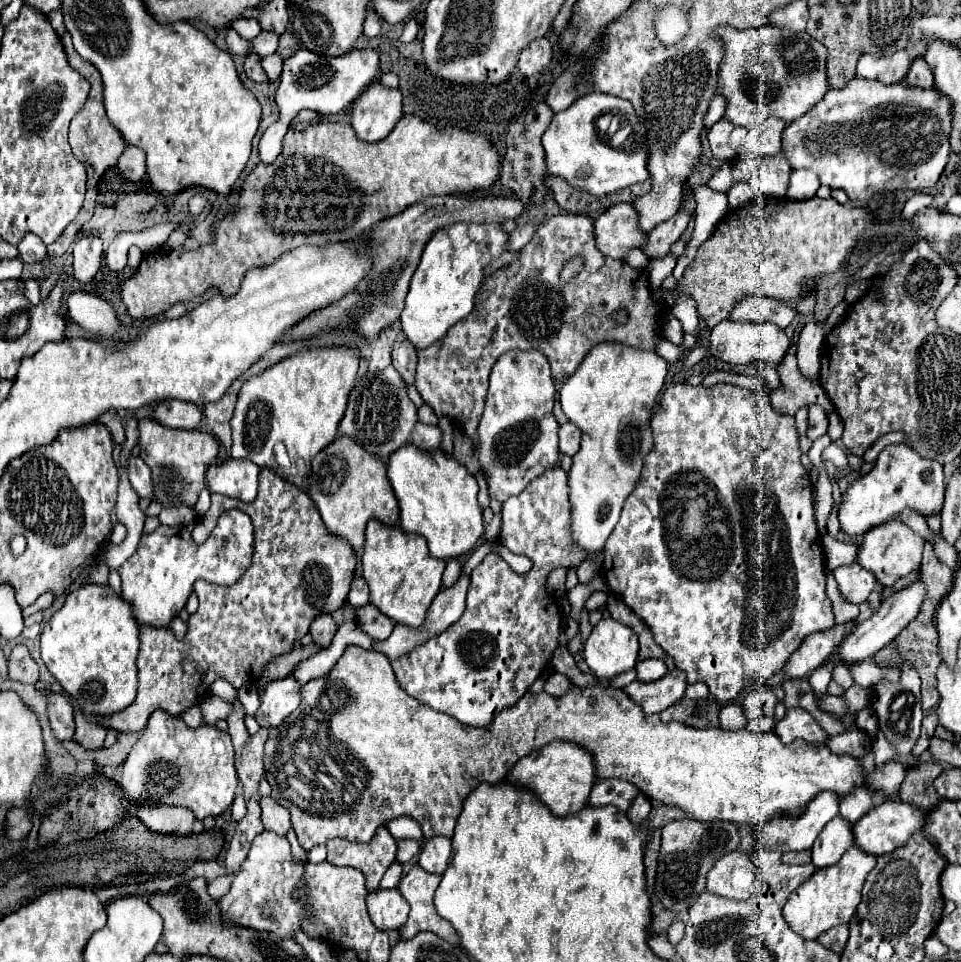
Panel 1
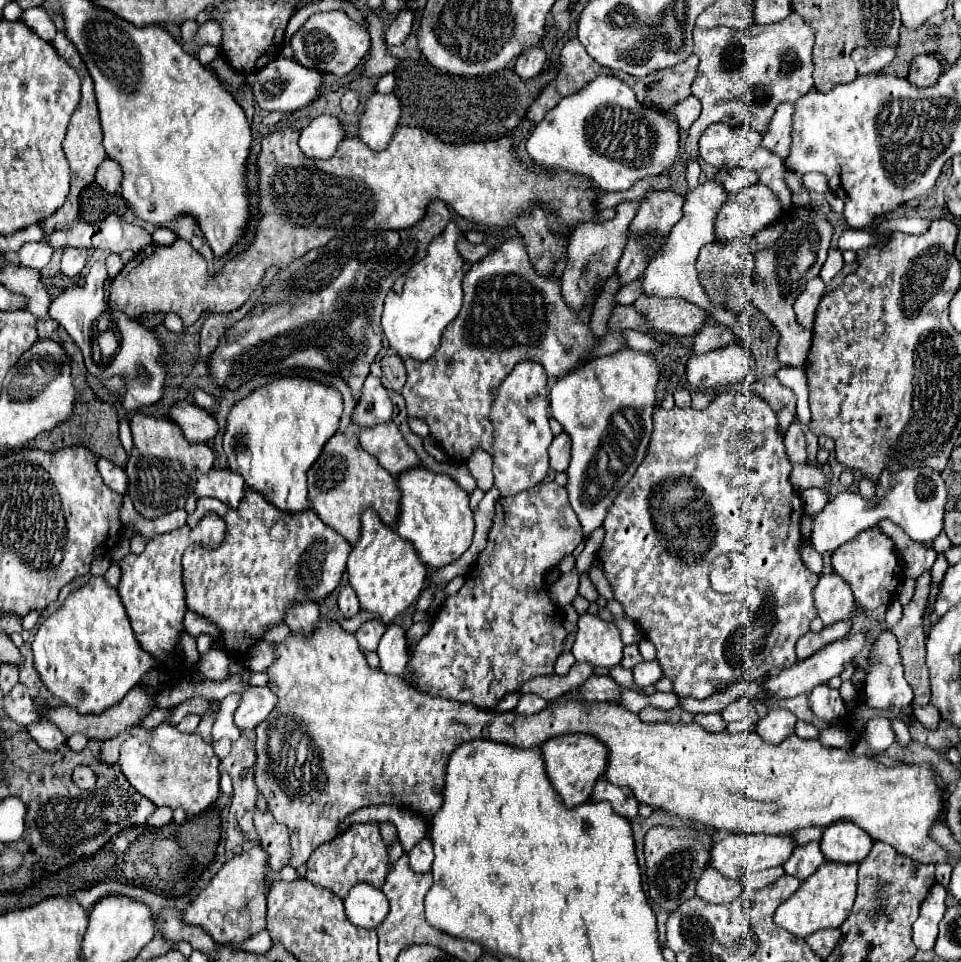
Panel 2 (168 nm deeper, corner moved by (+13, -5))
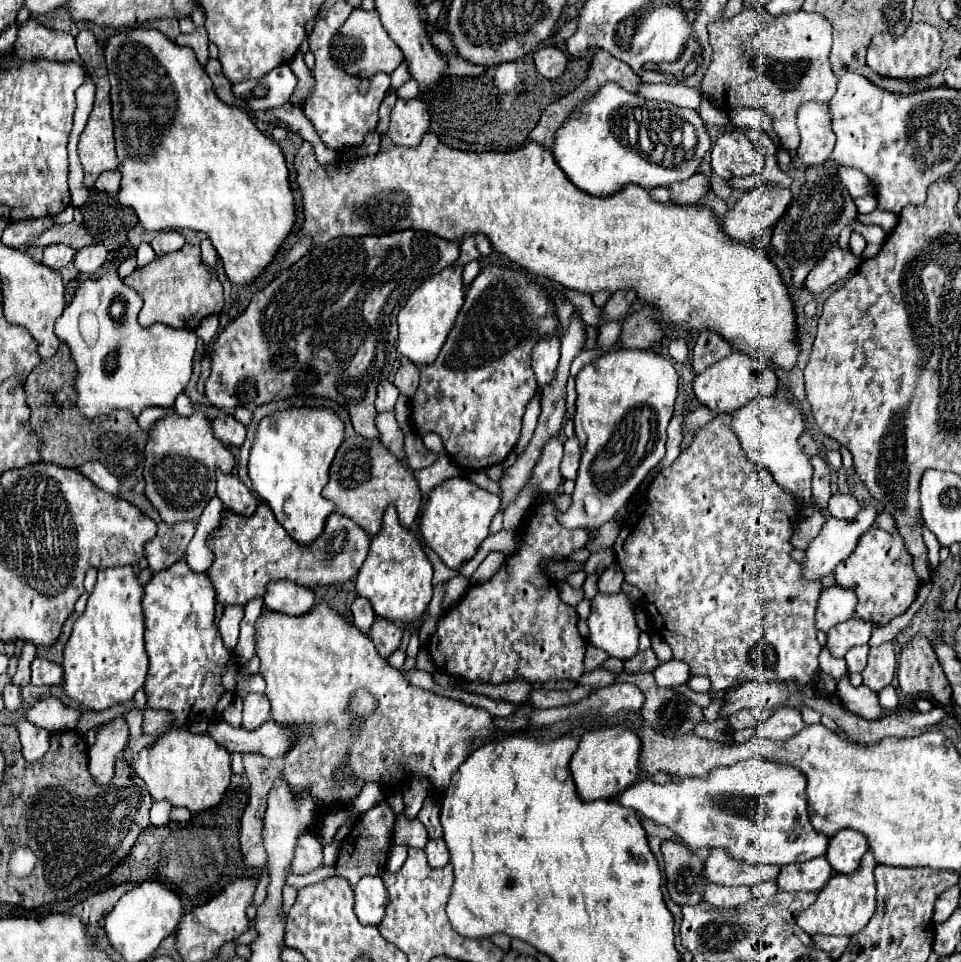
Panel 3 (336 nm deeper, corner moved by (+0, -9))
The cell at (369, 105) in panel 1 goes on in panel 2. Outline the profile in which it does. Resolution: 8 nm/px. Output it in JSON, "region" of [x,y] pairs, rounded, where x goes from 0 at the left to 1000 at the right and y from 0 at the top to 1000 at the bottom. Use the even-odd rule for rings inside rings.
{"region":[[[387,97],[375,124],[375,144],[391,157],[400,157],[412,138],[416,124],[416,105],[410,99]]]}

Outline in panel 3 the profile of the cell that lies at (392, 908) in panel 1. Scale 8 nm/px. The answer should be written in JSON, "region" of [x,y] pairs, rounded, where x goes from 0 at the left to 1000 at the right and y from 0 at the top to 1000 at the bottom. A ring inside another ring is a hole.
{"region":[[[392,910],[392,914],[380,912],[380,914],[376,914],[376,918],[371,918],[371,922],[369,922],[369,951],[378,962],[394,962],[396,955],[401,953],[403,939],[405,939],[405,930],[403,930],[399,914],[394,910]]]}

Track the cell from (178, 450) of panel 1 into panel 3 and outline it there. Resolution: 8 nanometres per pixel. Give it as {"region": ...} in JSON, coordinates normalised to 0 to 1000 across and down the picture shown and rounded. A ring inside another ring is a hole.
{"region":[[[203,427],[199,433],[178,429],[155,446],[149,488],[153,502],[151,512],[165,531],[168,540],[176,546],[195,540],[203,542],[205,535],[209,535],[213,523],[217,523],[217,519],[224,515],[224,488],[240,492],[242,485],[245,477],[240,469],[220,452],[217,436],[209,427]]]}

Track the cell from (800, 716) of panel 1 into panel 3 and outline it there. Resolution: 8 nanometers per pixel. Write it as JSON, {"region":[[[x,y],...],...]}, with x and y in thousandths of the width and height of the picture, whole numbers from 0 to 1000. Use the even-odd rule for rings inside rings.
{"region":[[[811,735],[809,739],[804,739],[804,743],[796,752],[792,752],[788,756],[788,762],[802,770],[815,770],[815,768],[829,764],[836,756],[838,756],[838,752],[834,747],[831,737]]]}

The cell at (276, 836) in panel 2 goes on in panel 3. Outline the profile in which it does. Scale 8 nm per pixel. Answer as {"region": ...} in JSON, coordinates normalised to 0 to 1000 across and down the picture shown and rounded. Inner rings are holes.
{"region":[[[313,866],[307,878],[307,891],[303,897],[303,907],[317,910],[324,907],[326,903],[334,901],[336,893],[336,878],[326,866]]]}

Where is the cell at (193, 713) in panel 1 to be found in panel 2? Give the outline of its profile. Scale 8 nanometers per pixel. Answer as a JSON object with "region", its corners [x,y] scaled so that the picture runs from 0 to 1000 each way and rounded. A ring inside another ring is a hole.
{"region":[[[158,737],[154,743],[152,743],[152,747],[146,747],[146,752],[144,752],[144,756],[150,756],[150,758],[160,758],[162,754],[166,754],[166,752],[173,752],[175,749],[175,743],[177,743],[177,737]]]}

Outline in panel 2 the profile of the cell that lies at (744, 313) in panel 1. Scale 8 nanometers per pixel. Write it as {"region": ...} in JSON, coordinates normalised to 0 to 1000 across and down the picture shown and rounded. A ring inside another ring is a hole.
{"region":[[[735,338],[724,346],[720,367],[730,369],[741,363],[749,363],[753,359],[760,359],[760,342],[753,342],[753,338],[745,338],[745,340]]]}

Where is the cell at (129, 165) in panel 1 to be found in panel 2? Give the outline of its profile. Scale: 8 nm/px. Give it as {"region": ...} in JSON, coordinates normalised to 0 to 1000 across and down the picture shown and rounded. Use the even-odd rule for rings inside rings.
{"region":[[[108,165],[106,172],[102,174],[98,186],[108,199],[123,201],[123,194],[125,194],[125,188],[127,188],[127,176],[117,165]]]}

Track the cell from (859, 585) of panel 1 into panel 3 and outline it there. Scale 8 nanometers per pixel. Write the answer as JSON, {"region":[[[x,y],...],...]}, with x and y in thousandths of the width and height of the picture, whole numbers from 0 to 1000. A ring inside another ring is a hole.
{"region":[[[875,608],[856,612],[848,639],[850,654],[863,656],[865,652],[886,643],[890,639],[890,629],[892,629],[892,619],[888,612]]]}

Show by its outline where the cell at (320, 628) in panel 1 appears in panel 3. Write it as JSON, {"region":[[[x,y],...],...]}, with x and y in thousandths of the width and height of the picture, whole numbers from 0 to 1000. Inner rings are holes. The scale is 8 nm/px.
{"region":[[[282,606],[276,616],[276,629],[284,635],[311,641],[322,637],[328,631],[328,619],[326,614],[317,610],[309,610],[307,606]]]}

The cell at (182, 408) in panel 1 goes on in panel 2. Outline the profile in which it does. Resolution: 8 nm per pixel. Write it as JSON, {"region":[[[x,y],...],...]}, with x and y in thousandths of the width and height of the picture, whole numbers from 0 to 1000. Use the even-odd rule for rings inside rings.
{"region":[[[185,417],[177,425],[177,436],[181,436],[189,444],[194,456],[200,460],[221,458],[227,450],[227,440],[223,431],[196,417]]]}

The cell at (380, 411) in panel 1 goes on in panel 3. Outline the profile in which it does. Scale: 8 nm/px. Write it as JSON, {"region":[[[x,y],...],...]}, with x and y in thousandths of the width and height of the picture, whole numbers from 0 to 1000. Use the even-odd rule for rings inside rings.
{"region":[[[396,396],[396,402],[394,402],[394,409],[392,409],[392,417],[390,417],[392,429],[409,427],[413,411],[415,411],[415,406],[407,396]]]}

